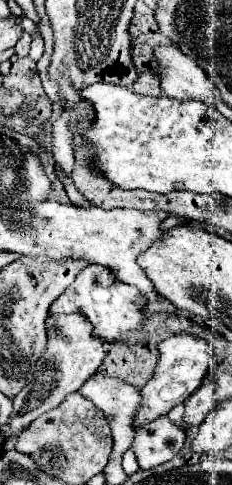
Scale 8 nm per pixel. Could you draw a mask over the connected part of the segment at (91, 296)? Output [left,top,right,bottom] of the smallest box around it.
[50,267,144,343]

